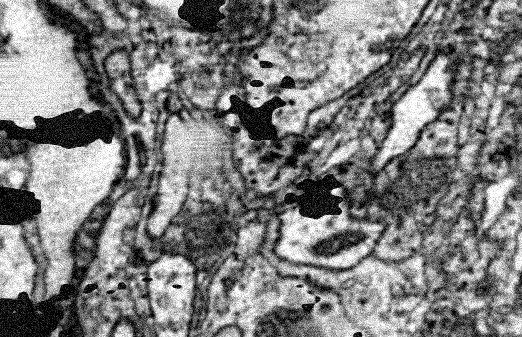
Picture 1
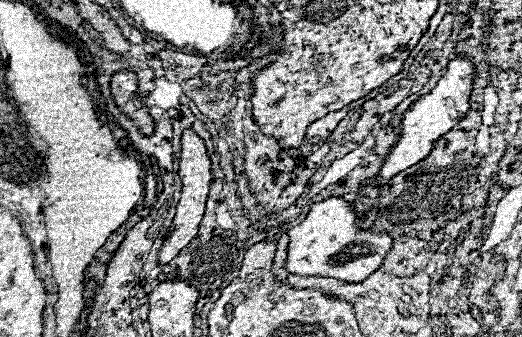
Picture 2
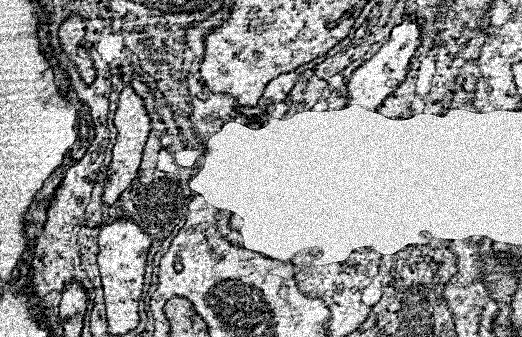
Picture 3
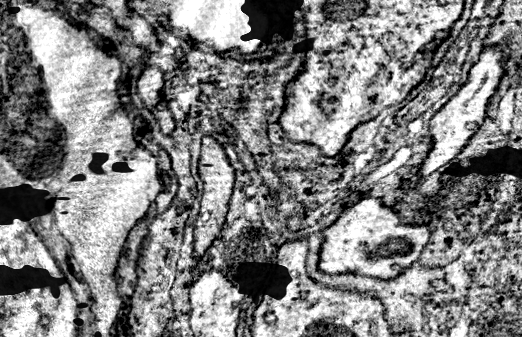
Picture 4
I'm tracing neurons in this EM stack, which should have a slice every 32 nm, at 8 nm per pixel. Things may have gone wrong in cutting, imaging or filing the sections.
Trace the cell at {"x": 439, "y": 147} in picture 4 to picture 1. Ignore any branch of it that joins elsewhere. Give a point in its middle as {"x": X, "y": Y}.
{"x": 422, "y": 104}

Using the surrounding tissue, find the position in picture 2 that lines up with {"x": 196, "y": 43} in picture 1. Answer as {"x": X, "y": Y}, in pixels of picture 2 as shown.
{"x": 202, "y": 65}

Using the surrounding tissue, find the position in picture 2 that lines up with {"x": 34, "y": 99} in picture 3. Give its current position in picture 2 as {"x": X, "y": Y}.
{"x": 95, "y": 156}

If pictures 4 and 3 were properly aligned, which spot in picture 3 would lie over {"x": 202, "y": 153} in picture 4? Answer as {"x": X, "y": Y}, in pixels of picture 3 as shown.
{"x": 121, "y": 104}

